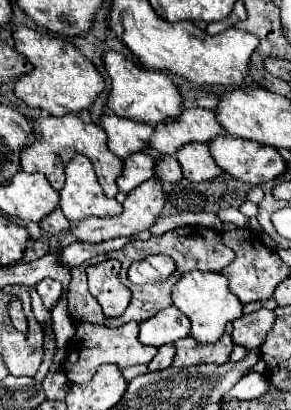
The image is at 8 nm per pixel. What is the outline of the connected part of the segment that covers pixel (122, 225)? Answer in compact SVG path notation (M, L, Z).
M154 175L152 179L148 179L146 183L142 183L140 187L136 187L128 195L128 199L124 203L122 215L118 215L118 217L104 217L104 219L88 217L88 219L80 221L70 233L78 241L86 241L86 243L102 243L102 241L108 241L108 239L114 239L114 237L132 237L132 235L138 235L138 233L142 233L142 231L146 231L146 229L150 229L154 225L154 221L162 213L164 203L166 203L166 197L164 197L162 185L160 185L158 177Z

